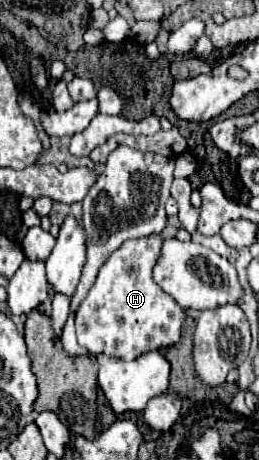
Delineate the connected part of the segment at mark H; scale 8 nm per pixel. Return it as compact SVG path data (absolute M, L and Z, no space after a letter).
M161 234L131 238L101 266L91 287L91 304L81 304L75 320L77 340L89 354L133 360L149 350L167 348L179 342L185 312L153 282L153 266L161 256L161 246Z

